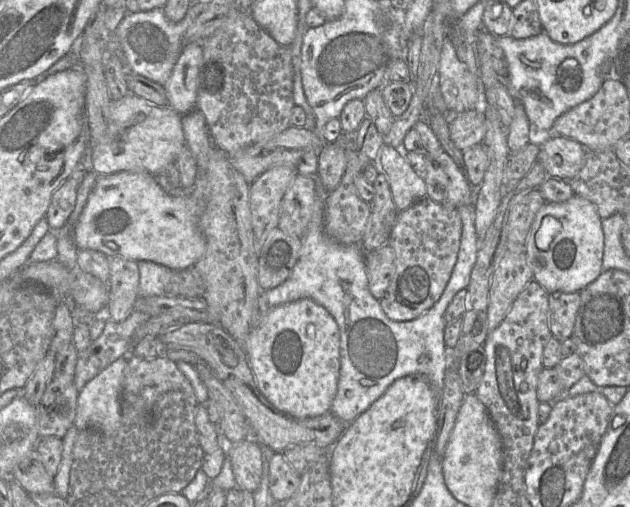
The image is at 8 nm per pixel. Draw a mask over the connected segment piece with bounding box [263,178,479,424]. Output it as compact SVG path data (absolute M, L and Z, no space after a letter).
M318 178L317 182L318 196L311 222L301 238L299 259L285 282L263 292L270 308L311 298L335 319L340 334L340 373L330 412L344 424L352 423L365 412L394 381L409 375L422 376L428 381L437 397L439 411L446 374L445 312L453 297L468 288L479 249L474 206L457 208L462 220L461 245L452 275L440 299L416 319L394 321L388 318L380 301L369 291L365 251L361 245L343 245L327 237L324 207L329 192L321 187Z

